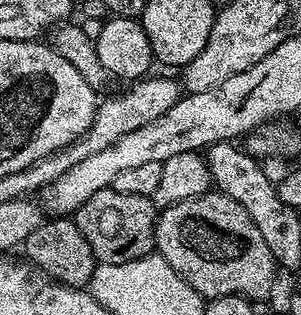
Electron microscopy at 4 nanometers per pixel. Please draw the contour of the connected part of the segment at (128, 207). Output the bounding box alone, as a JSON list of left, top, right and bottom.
[75,187,158,264]

